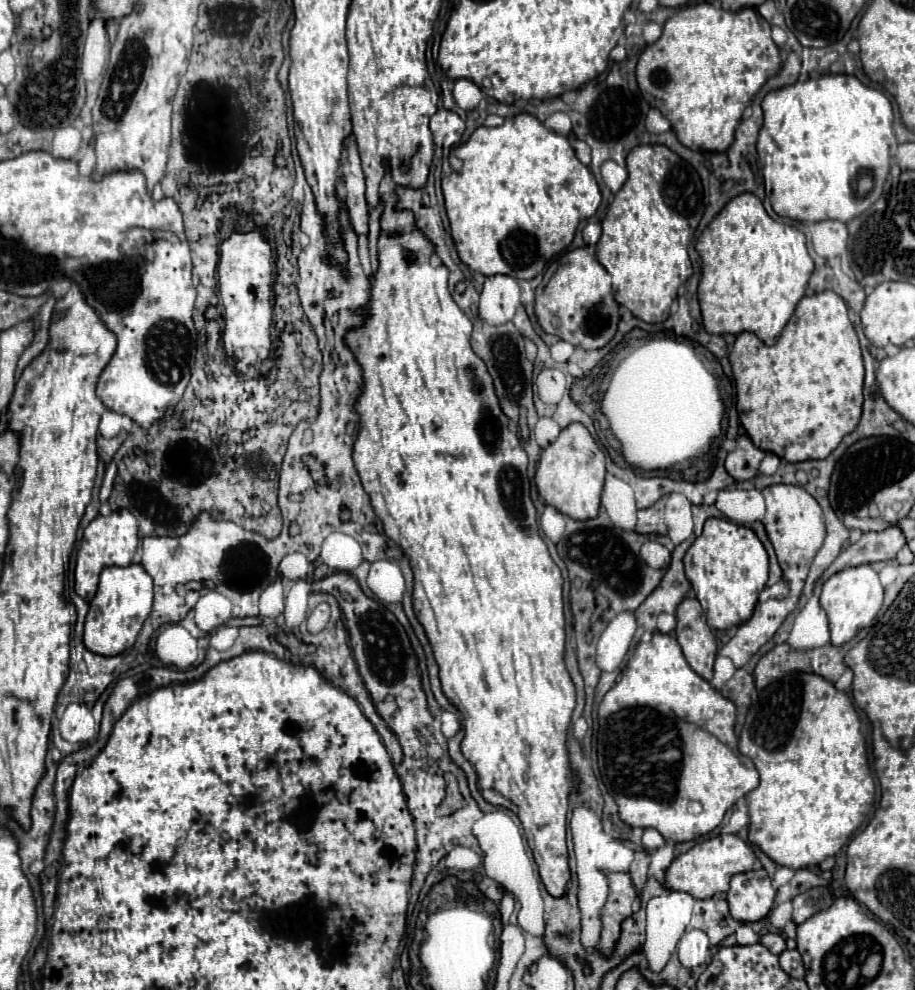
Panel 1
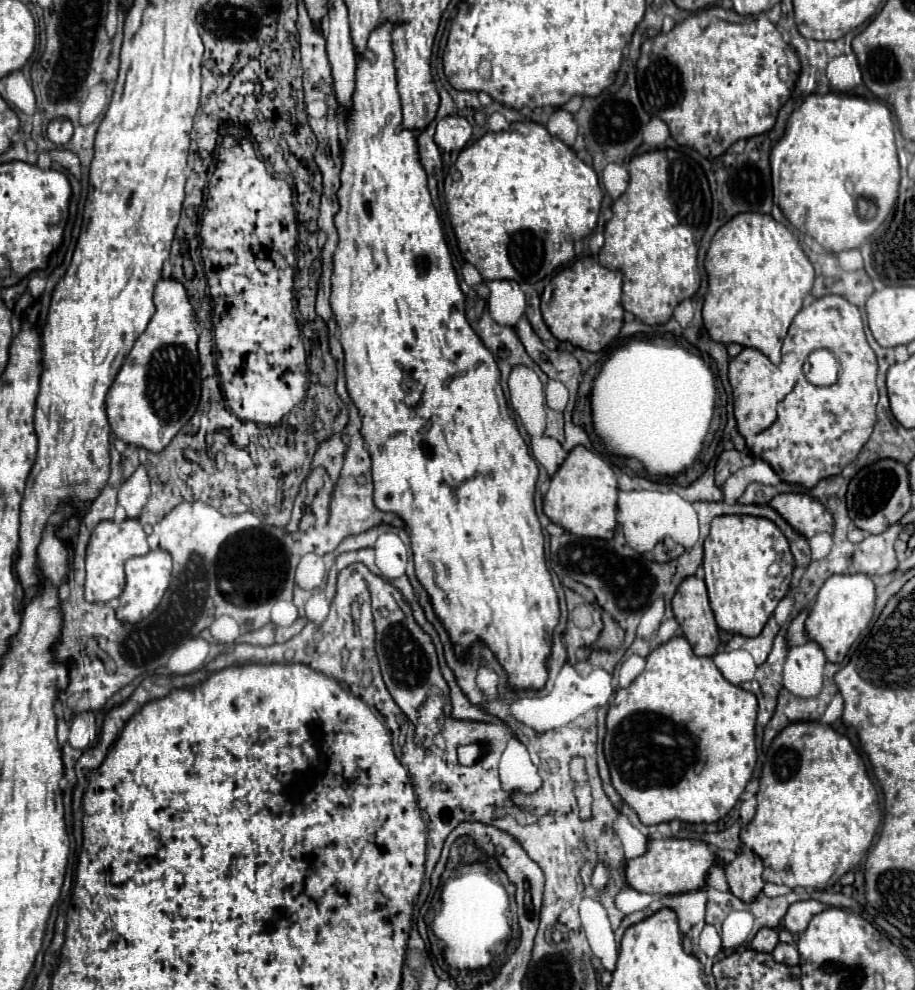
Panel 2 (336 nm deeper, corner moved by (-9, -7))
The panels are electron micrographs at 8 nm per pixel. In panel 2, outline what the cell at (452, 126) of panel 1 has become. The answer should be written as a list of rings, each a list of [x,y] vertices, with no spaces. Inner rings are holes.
[[[458,115],[444,117],[438,121],[434,141],[442,151],[460,151],[472,135],[472,125]]]

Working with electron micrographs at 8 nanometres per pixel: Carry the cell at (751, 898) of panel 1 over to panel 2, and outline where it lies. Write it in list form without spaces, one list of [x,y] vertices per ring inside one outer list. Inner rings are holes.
[[[742,849],[736,853],[736,859],[726,863],[726,879],[730,885],[730,891],[740,899],[740,901],[754,901],[756,895],[762,891],[764,881],[762,881],[762,859],[750,851]]]

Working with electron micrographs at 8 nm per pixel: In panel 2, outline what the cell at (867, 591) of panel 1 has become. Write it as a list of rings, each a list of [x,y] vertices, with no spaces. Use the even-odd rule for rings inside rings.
[[[834,575],[824,581],[806,619],[806,635],[818,641],[830,663],[842,663],[852,643],[866,630],[874,615],[874,583],[868,575]]]

